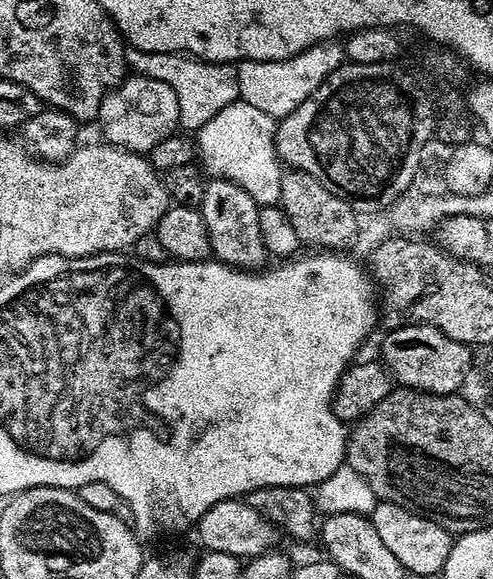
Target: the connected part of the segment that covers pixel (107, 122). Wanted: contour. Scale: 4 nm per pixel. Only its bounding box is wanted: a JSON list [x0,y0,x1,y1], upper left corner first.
[97,73,179,153]

